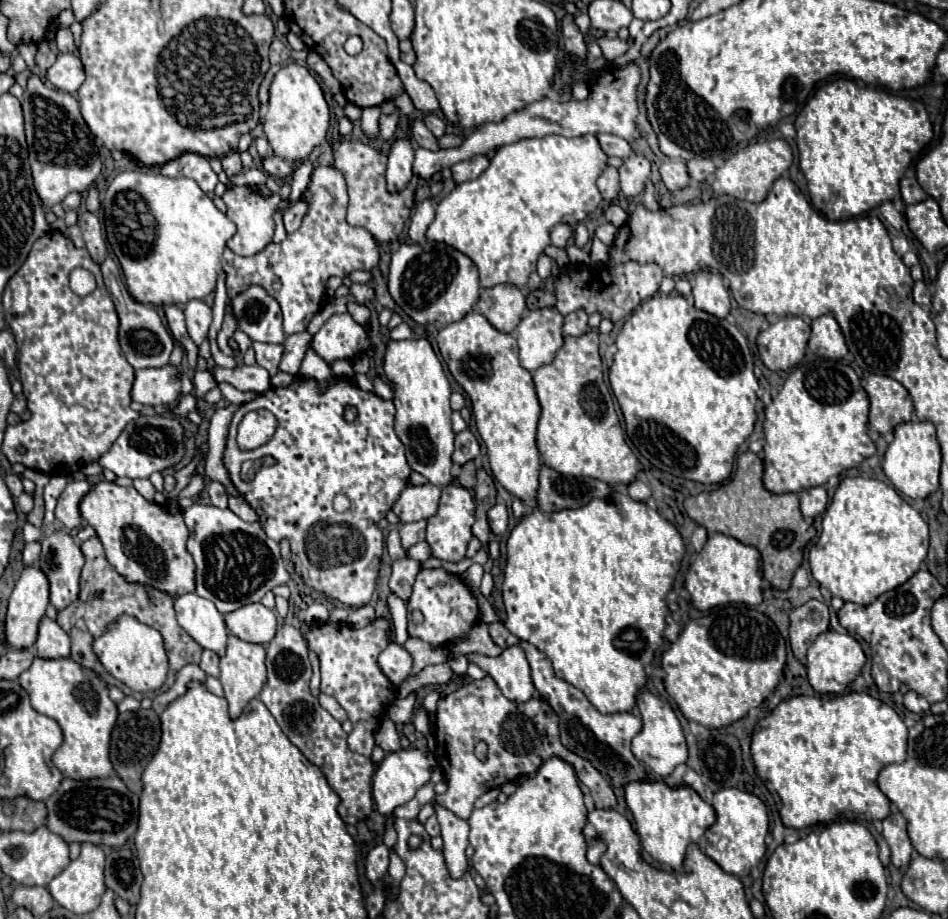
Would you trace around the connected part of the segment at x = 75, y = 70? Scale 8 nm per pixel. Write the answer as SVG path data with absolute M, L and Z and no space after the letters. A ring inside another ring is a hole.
M60 53L56 63L48 69L46 79L60 91L76 93L84 83L82 61L74 53Z

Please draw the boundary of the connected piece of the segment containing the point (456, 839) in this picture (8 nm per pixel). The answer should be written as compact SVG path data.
M434 803L434 809L442 827L444 857L446 857L448 871L452 877L462 877L464 871L468 869L468 861L464 855L468 847L468 823L458 815L452 815L452 811L440 807L438 803Z

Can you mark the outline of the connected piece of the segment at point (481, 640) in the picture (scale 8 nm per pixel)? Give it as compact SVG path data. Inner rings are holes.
M478 621L472 625L470 633L466 639L456 639L450 643L450 651L452 653L484 653L484 655L500 655L502 649L492 641L490 633L488 633L488 625L484 621Z

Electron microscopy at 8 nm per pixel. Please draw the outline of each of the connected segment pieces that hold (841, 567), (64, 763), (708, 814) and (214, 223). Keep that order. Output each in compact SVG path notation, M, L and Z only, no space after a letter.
M870 477L840 481L822 521L822 533L810 547L812 577L832 595L858 605L906 583L928 551L928 525L894 487Z
M36 655L32 659L32 667L18 677L18 683L32 697L32 707L42 715L52 717L64 733L64 741L52 757L52 763L64 777L96 779L114 775L108 747L118 711L110 701L108 685L100 679L100 675L88 667L80 667L80 663L70 657L42 659Z
M640 779L632 781L624 787L626 791L626 803L628 809L634 815L634 825L640 835L644 851L658 863L680 869L684 861L684 853L688 843L700 841L704 831L716 821L716 811L712 805L700 799L696 791L688 785L678 785L678 787L668 787L662 779Z
M122 171L112 179L104 195L104 225L114 255L122 265L130 295L150 305L184 305L190 299L202 299L212 293L222 269L222 251L236 233L236 225L218 211L194 179L166 177L148 171Z

